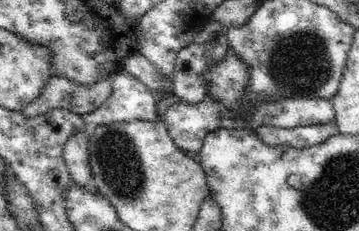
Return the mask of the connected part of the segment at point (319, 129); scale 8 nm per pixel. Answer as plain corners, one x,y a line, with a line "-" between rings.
319,123
313,126
304,126
294,129
262,126
255,130
255,134
268,145
290,146
296,149
309,148
321,144
338,131
336,125

